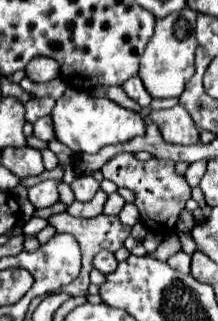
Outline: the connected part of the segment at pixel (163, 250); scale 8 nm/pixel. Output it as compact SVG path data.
M172 233L172 235L168 235L168 237L160 243L160 247L152 253L152 257L154 257L154 259L160 259L160 261L166 261L170 255L180 253L180 251L182 251L180 239L178 239L176 233Z

